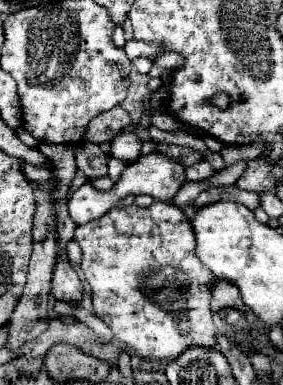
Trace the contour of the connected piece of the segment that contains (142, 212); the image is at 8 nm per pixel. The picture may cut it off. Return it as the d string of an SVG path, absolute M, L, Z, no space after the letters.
M155 200L149 208L139 208L137 204L111 208L105 216L77 226L73 240L83 252L81 270L91 286L93 310L113 330L121 344L151 360L173 360L191 344L215 344L215 324L209 306L213 274L197 260L191 248L191 224L187 214L171 200Z

